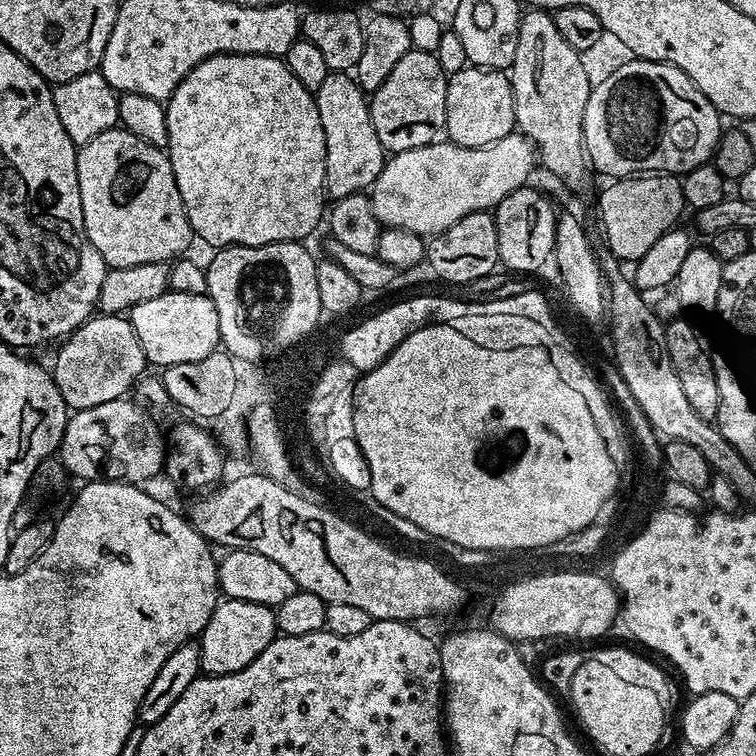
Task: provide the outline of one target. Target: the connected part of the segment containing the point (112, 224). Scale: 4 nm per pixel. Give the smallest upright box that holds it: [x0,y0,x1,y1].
[76,126,194,268]

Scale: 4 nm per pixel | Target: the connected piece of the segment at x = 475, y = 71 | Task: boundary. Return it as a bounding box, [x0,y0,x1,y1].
[446,66,516,148]

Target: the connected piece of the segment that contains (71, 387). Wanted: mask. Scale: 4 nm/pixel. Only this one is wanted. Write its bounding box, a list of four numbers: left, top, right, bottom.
[50,314,146,410]

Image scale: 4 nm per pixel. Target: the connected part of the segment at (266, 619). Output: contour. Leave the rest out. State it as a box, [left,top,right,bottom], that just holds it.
[198,599,277,676]

